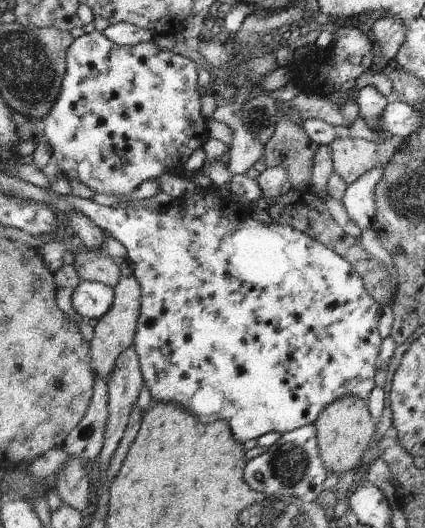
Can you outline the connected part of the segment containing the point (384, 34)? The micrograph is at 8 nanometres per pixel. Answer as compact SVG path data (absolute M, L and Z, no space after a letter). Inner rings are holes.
M384 16L375 21L372 37L378 43L384 60L394 58L408 35L407 27L402 18Z

